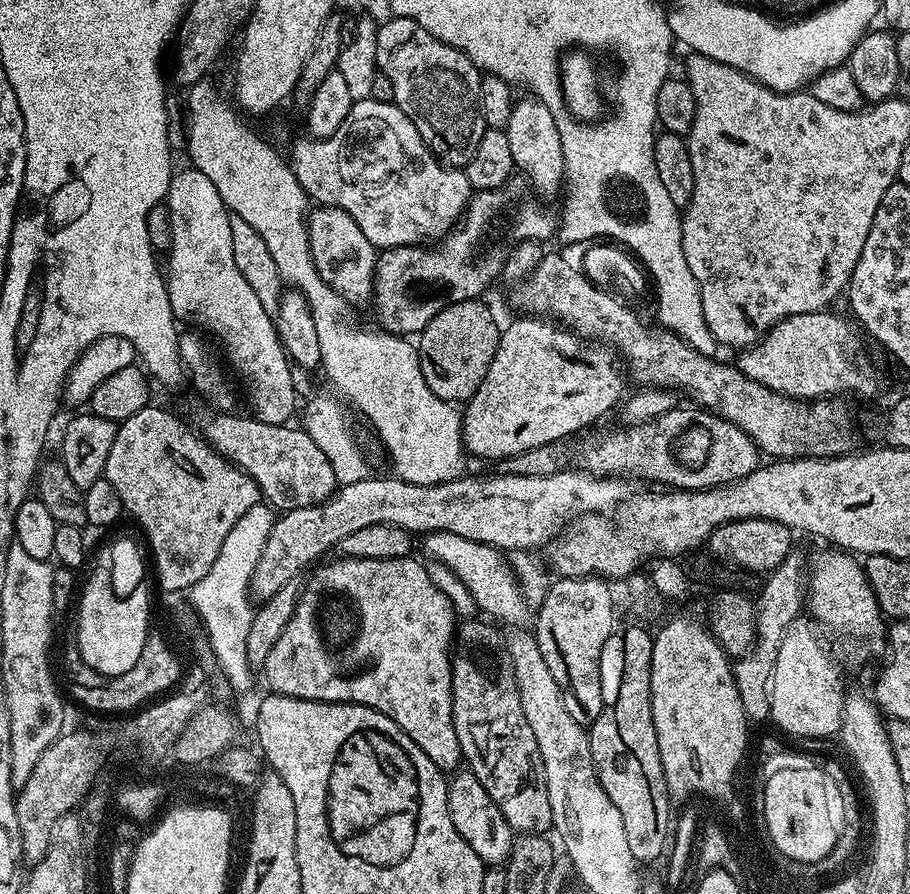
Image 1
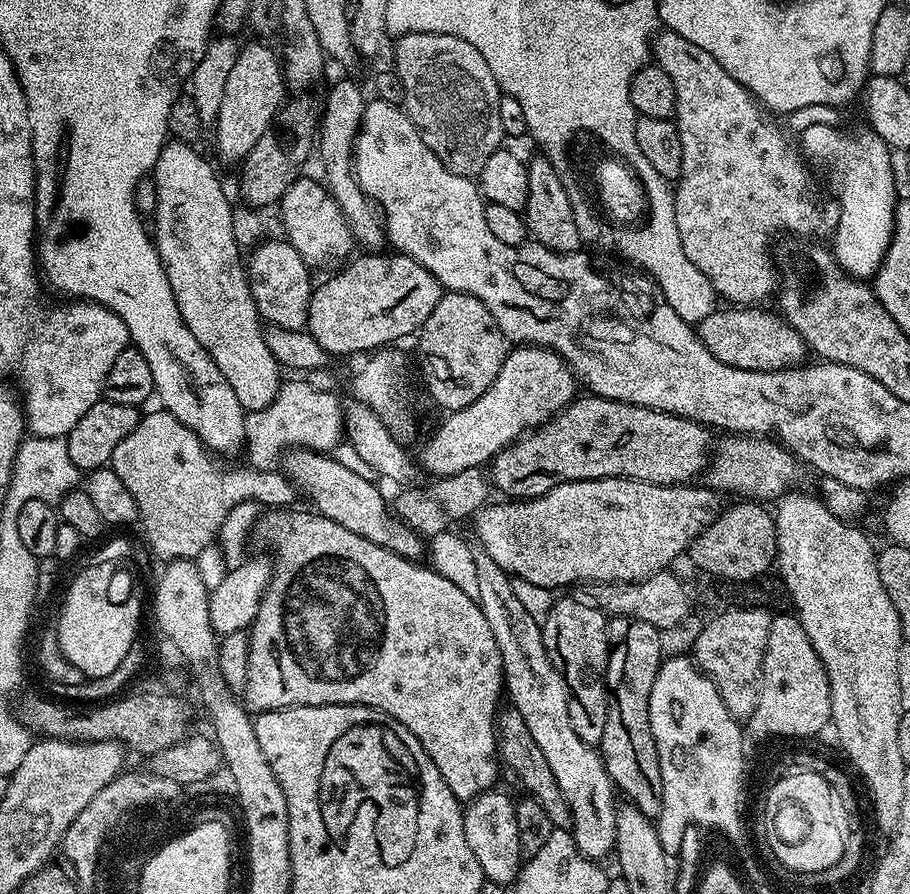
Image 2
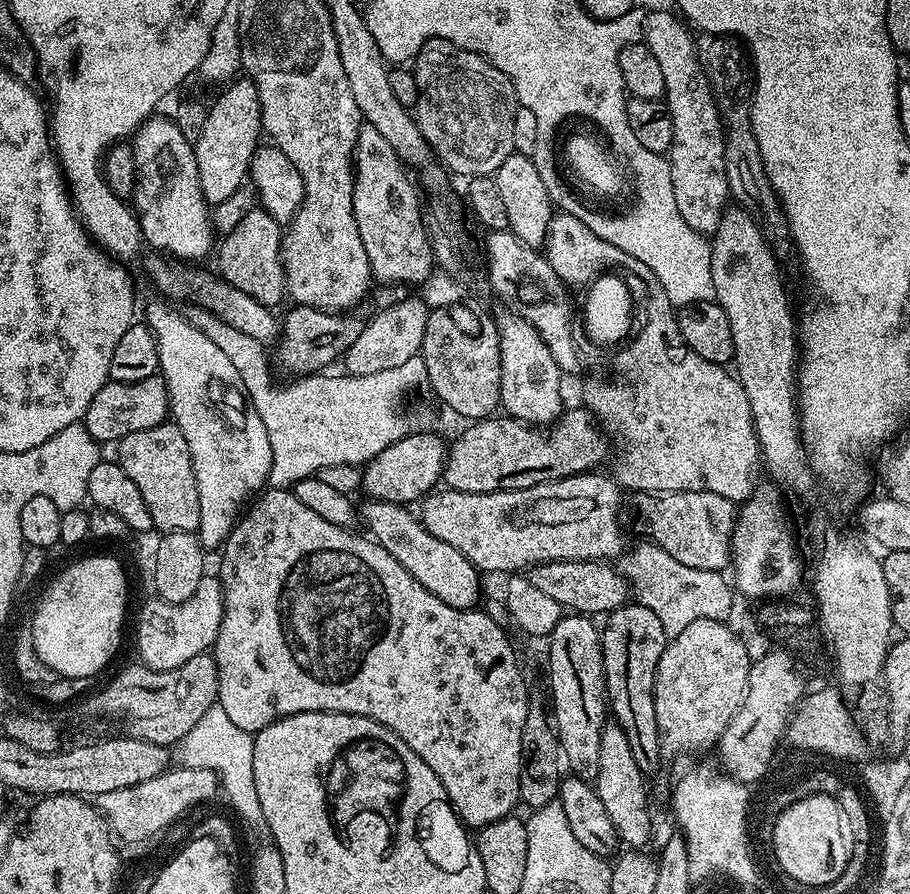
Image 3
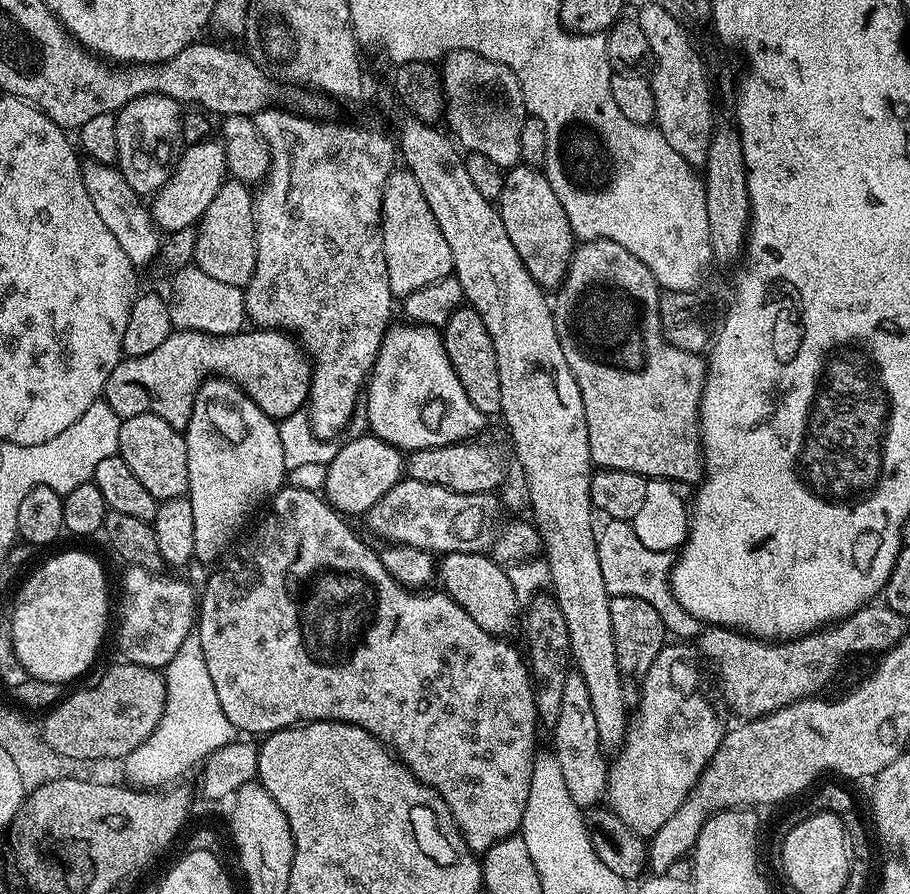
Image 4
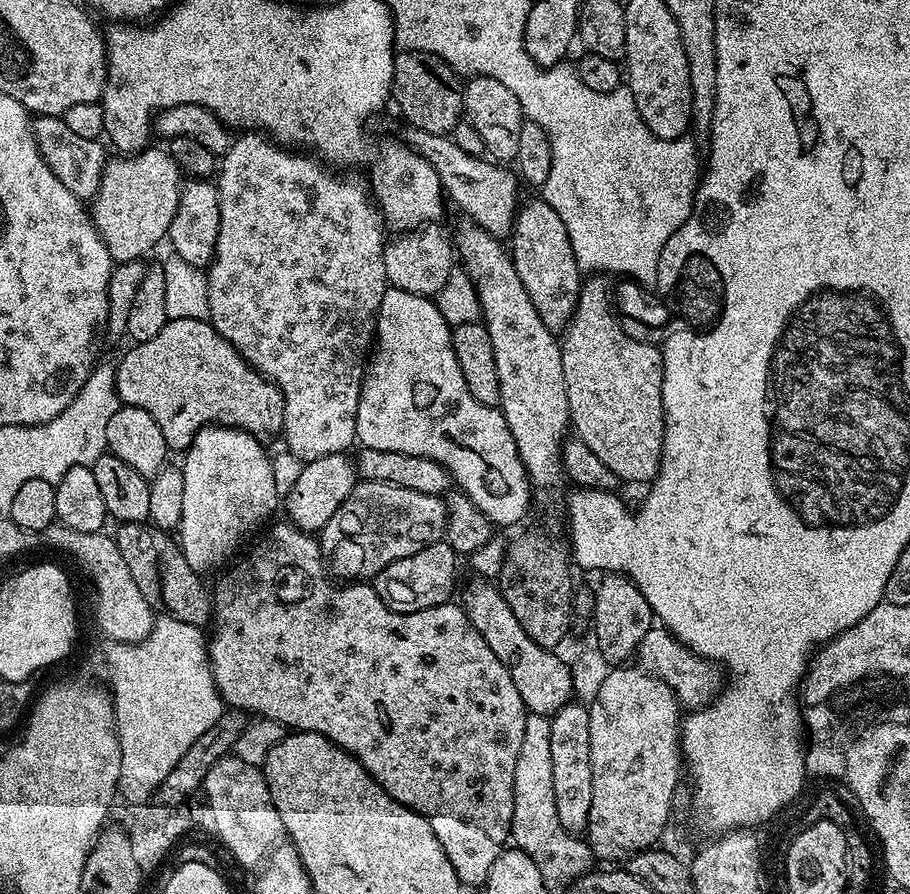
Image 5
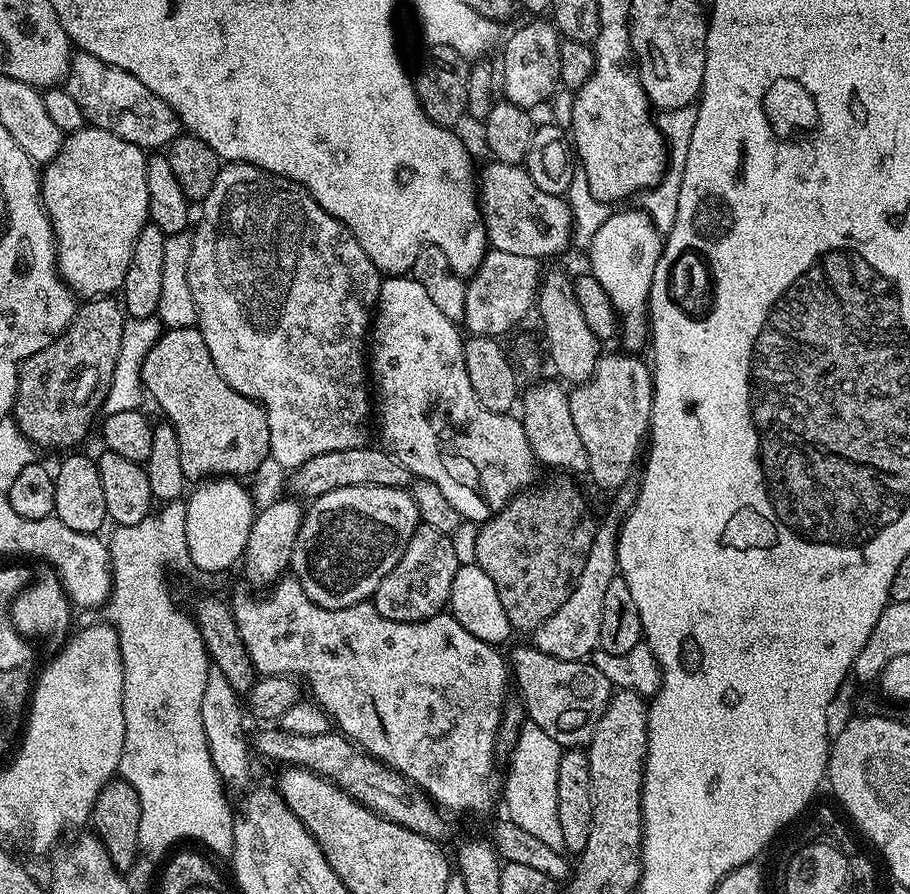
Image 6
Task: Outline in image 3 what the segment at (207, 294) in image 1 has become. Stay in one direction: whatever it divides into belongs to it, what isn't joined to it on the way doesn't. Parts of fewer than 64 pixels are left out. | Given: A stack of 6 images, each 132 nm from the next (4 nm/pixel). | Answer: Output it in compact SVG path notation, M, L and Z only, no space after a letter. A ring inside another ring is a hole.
M153 115L140 125L140 129L131 137L130 143L134 154L134 166L136 167L136 195L134 208L138 213L140 222L140 235L152 248L161 248L172 256L177 256L177 261L200 260L208 251L213 251L214 231L210 205L204 199L202 186L198 182L198 162L196 153L190 147L190 141L182 138L182 130L167 115Z

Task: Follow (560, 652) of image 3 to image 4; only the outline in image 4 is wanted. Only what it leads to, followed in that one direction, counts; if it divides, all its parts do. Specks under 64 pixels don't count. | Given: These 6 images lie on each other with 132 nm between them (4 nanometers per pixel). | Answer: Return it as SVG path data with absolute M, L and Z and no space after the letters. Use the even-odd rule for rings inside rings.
M569 671L566 682L562 682L562 707L558 713L554 735L554 754L558 758L558 766L562 766L562 778L566 778L566 790L570 790L570 798L582 810L597 807L605 799L608 790L609 761L606 759L605 749L600 746L598 722L594 722L590 693L578 671Z

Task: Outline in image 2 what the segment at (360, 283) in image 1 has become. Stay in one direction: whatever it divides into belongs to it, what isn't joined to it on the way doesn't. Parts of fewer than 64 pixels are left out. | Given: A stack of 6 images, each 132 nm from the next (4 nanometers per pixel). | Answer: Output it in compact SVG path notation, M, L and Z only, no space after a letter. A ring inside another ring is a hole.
M299 178L286 189L278 203L280 220L284 223L285 230L288 231L286 233L288 244L294 246L298 254L302 254L302 258L308 265L336 263L339 265L353 255L352 231L338 202L334 202L334 198L325 185L319 179L316 180Z

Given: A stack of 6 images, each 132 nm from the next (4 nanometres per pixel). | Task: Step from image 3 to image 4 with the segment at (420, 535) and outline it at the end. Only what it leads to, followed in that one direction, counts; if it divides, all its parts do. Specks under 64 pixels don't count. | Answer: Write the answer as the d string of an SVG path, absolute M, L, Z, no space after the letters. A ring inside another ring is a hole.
M484 552L443 553L438 560L438 584L446 595L462 606L462 610L466 610L466 614L470 614L470 618L474 618L474 622L478 622L478 626L482 626L482 630L501 638L511 637L515 628L517 631L521 601L510 586L505 569L491 555Z

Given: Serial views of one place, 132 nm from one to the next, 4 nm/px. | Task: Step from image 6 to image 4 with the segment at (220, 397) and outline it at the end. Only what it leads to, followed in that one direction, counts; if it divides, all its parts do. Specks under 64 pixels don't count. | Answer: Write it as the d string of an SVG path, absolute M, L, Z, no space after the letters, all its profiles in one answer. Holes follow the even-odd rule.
M269 328L245 330L235 336L208 336L204 332L173 330L166 342L162 342L162 346L157 346L155 350L150 350L150 354L121 359L120 364L114 366L110 378L106 378L102 399L110 406L110 410L114 410L114 414L122 418L136 414L155 414L162 418L162 422L170 422L174 430L183 432L190 422L194 398L209 378L231 380L256 403L258 410L279 422L307 405L308 389L312 387L312 361L289 333Z

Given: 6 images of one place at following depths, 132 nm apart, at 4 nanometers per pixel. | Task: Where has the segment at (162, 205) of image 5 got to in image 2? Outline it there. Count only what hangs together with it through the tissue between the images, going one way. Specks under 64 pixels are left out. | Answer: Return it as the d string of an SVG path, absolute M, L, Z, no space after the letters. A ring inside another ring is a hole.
M244 44L238 62L230 70L226 91L218 106L216 148L224 160L240 162L254 148L286 100L286 81L279 55L264 44Z

